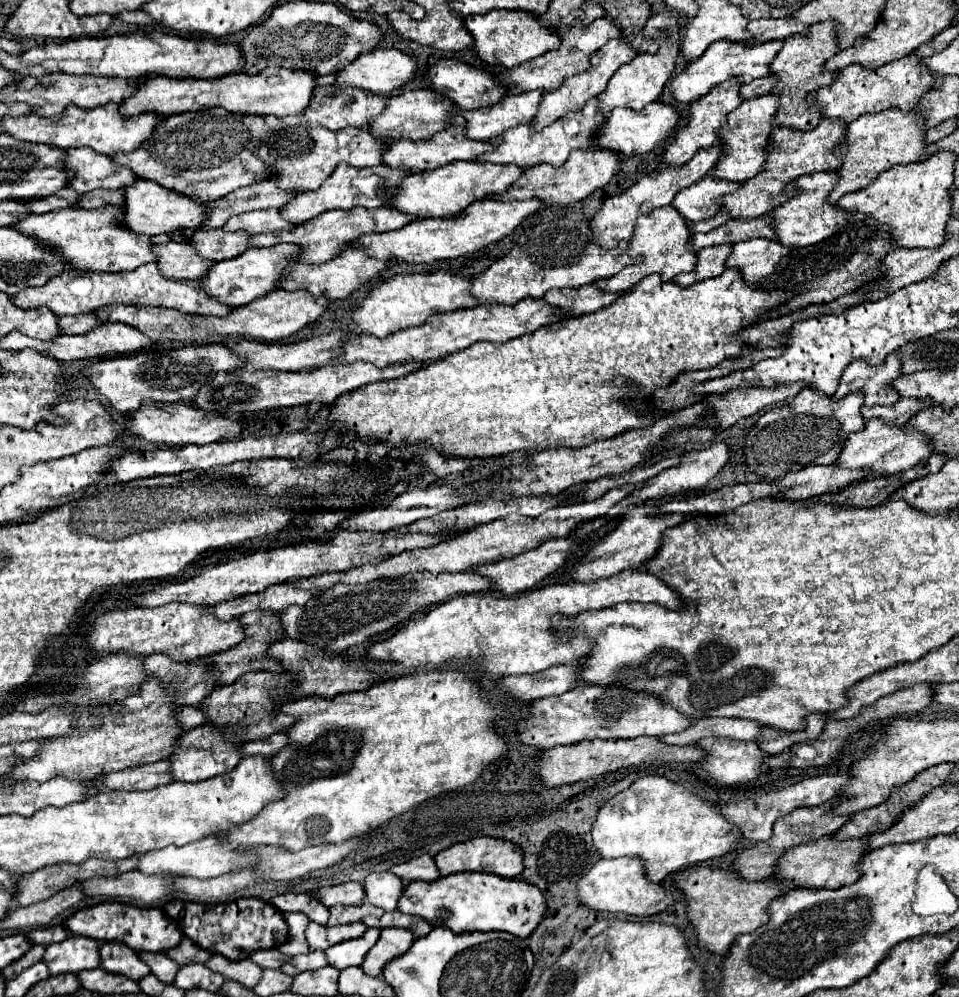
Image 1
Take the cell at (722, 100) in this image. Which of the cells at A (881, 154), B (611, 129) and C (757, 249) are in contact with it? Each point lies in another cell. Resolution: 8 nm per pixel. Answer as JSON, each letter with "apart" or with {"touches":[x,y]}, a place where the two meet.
{"A":"apart","B":{"touches":[673,131]},"C":"apart"}

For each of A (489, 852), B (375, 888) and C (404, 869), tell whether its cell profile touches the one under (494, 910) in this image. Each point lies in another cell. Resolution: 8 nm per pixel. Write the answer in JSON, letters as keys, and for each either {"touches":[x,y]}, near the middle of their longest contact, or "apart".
{"A":{"touches":[480,871]},"B":{"touches":[399,895]},"C":{"touches":[422,879]}}

